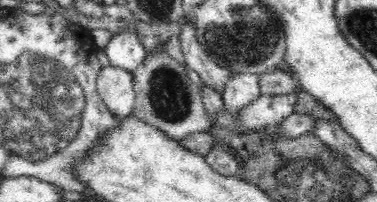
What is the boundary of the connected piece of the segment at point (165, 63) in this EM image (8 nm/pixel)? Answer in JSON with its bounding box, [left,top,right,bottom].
[133,47,212,141]

